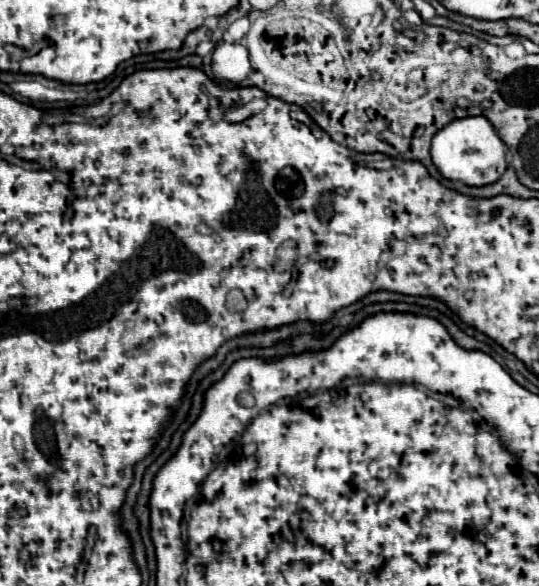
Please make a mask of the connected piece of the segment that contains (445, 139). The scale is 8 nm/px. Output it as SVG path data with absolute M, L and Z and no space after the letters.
M483 116L453 120L433 136L431 160L447 180L461 180L467 186L487 186L501 178L507 168L507 148L495 128Z

